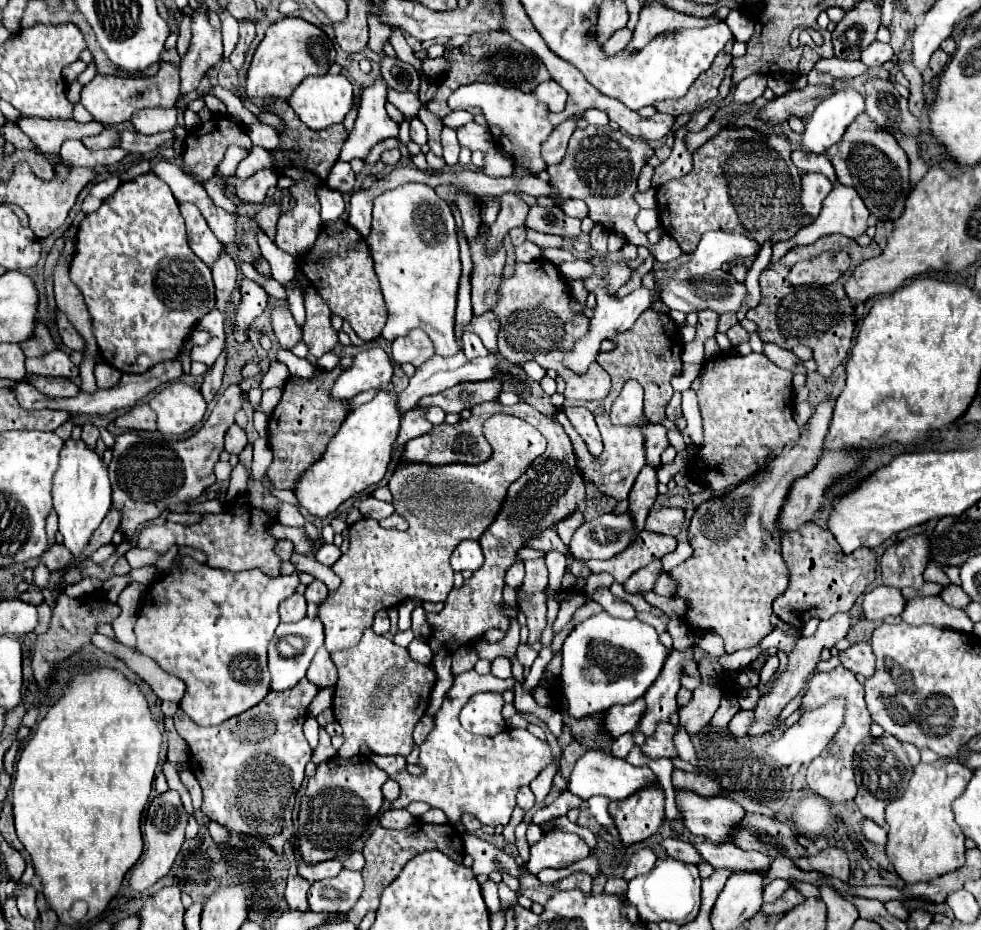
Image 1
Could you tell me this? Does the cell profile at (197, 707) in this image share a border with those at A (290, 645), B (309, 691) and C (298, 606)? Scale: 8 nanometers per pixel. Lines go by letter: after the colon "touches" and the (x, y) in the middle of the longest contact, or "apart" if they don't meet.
A: touches (266, 658)
B: touches (226, 719)
C: touches (280, 603)

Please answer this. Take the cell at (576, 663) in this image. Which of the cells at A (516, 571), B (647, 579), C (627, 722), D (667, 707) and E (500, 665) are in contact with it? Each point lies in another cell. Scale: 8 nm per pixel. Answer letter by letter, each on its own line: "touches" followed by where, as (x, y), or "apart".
A: apart
B: apart
C: touches (624, 704)
D: touches (659, 675)
E: apart

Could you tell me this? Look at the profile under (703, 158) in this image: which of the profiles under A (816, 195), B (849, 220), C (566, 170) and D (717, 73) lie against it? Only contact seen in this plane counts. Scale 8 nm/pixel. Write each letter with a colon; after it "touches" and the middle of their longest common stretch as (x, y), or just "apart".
A: touches (800, 195)
B: touches (789, 239)
C: touches (676, 242)
D: apart

